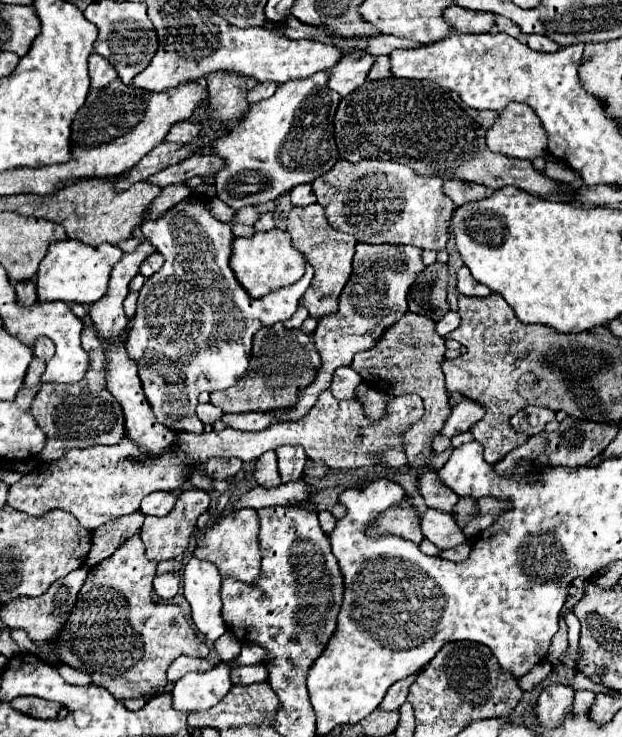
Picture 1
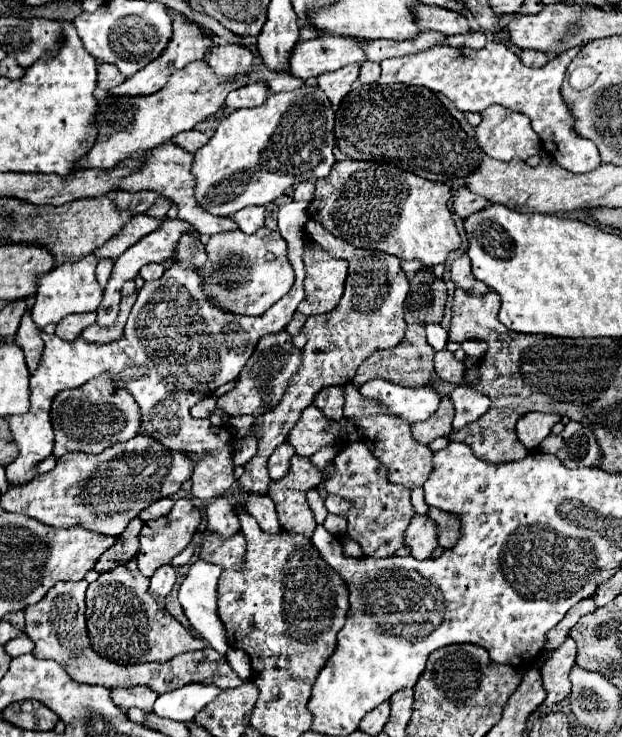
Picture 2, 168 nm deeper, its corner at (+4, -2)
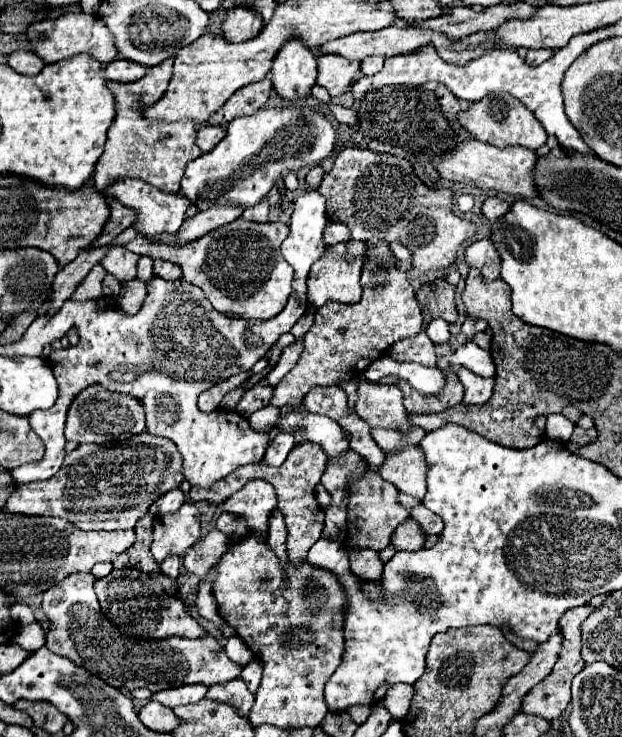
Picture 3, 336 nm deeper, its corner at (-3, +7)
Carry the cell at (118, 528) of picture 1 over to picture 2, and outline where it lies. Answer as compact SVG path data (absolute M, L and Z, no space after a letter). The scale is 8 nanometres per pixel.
M139 517L133 519L127 525L125 533L119 535L119 541L107 553L103 553L103 559L97 561L95 571L107 573L107 571L115 569L117 565L123 565L123 563L135 559L139 553L139 531L141 531L141 527L143 527L143 521Z

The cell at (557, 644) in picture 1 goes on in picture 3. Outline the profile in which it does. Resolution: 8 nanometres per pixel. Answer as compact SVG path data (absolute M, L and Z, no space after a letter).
M590 604L586 606L578 606L578 608L572 608L568 610L562 618L560 618L560 630L564 634L564 644L562 644L562 652L558 656L558 662L554 664L550 676L546 676L540 684L536 684L528 694L526 694L526 702L524 702L524 712L528 714L536 714L536 716L542 716L546 720L552 720L552 718L558 718L564 708L570 704L570 682L572 678L584 668L584 660L580 658L580 638L582 638L582 632L580 632L580 624L590 616L594 608Z

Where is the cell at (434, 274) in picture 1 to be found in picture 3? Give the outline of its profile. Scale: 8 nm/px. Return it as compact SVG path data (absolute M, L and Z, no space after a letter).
M436 278L434 282L426 282L416 290L416 302L420 304L422 316L426 322L434 318L442 318L446 322L456 322L456 302L454 302L454 286L444 278Z

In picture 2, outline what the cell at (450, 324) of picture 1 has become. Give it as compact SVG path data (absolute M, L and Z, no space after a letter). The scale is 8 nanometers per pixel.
M425 325L427 329L427 343L435 349L435 351L443 351L447 345L447 331L441 325Z

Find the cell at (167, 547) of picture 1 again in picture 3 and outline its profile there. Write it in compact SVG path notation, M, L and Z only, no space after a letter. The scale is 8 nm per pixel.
M184 502L180 510L172 514L160 514L154 518L154 542L152 554L156 564L170 554L182 556L200 538L200 518L192 502Z

